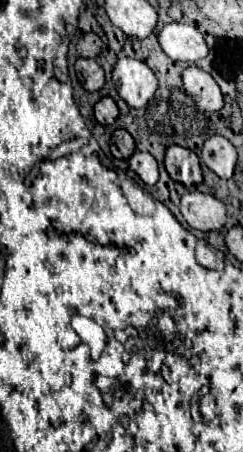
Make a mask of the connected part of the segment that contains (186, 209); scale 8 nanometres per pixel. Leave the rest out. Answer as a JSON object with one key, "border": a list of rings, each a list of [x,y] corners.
{"border":[[[187,192],[181,196],[181,214],[185,222],[201,232],[221,230],[225,226],[225,206],[211,194],[203,192]]]}

